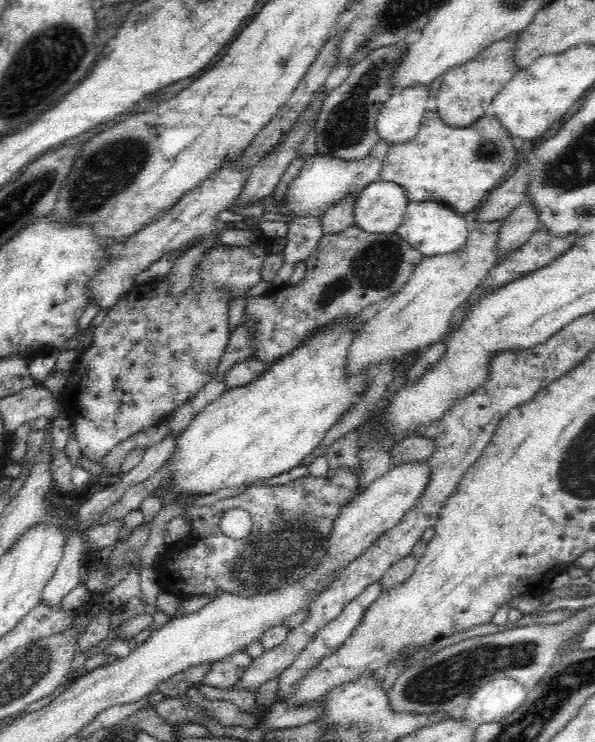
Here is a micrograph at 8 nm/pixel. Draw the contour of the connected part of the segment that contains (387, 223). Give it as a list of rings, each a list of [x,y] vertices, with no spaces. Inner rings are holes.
[[[377,178],[359,192],[353,204],[353,223],[368,234],[394,233],[408,203],[400,185]]]

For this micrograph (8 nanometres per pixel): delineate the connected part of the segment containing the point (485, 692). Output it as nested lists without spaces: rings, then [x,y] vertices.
[[[497,676],[473,690],[465,705],[464,718],[479,726],[500,721],[525,699],[526,687],[510,676]]]

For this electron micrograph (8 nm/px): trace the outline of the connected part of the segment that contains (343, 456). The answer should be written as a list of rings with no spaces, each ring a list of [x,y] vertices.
[[[354,429],[347,432],[339,440],[334,441],[328,448],[325,454],[329,464],[329,471],[333,473],[336,468],[350,468],[360,471],[360,459],[358,459],[358,434],[360,429]]]

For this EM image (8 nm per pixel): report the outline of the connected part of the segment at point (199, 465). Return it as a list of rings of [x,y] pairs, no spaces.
[[[355,318],[344,322],[338,320],[332,328],[308,338],[302,346],[272,362],[272,367],[258,379],[238,388],[227,389],[218,399],[206,405],[173,444],[170,492],[178,496],[194,496],[214,494],[222,488],[246,488],[255,480],[272,478],[300,465],[321,444],[326,432],[341,419],[342,414],[358,403],[365,394],[364,386],[373,379],[371,370],[364,370],[352,378],[344,376],[345,353],[348,352],[355,329]]]

